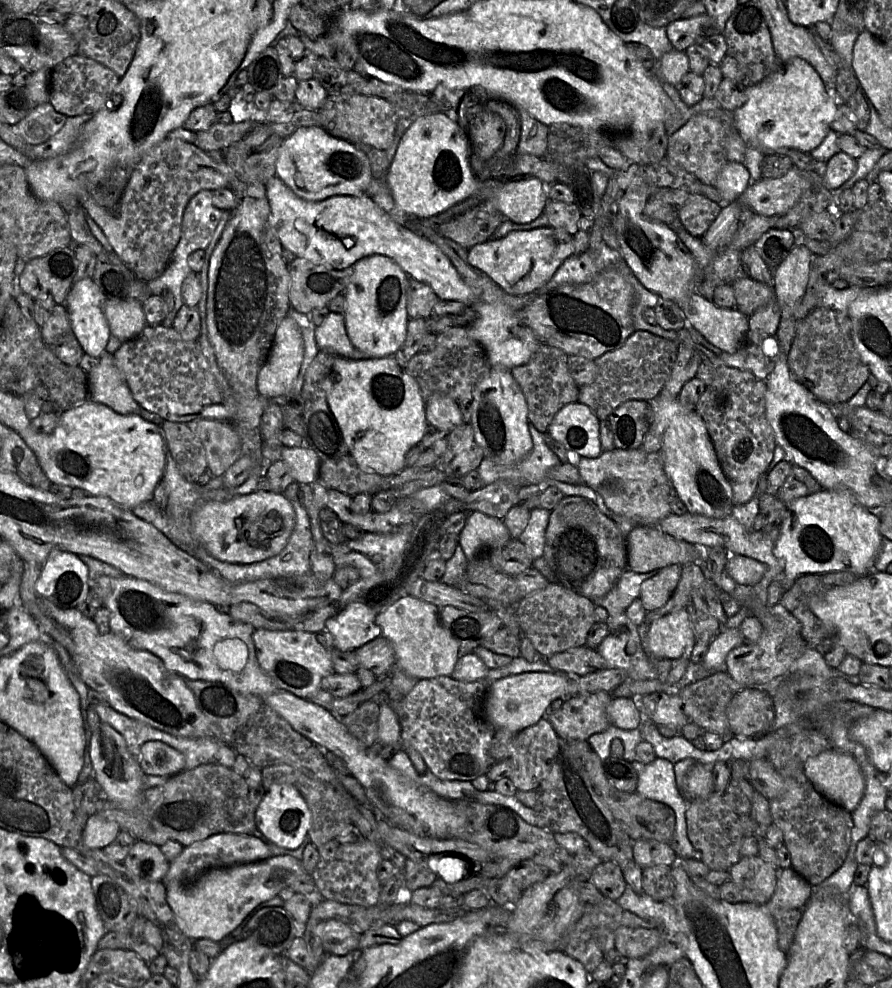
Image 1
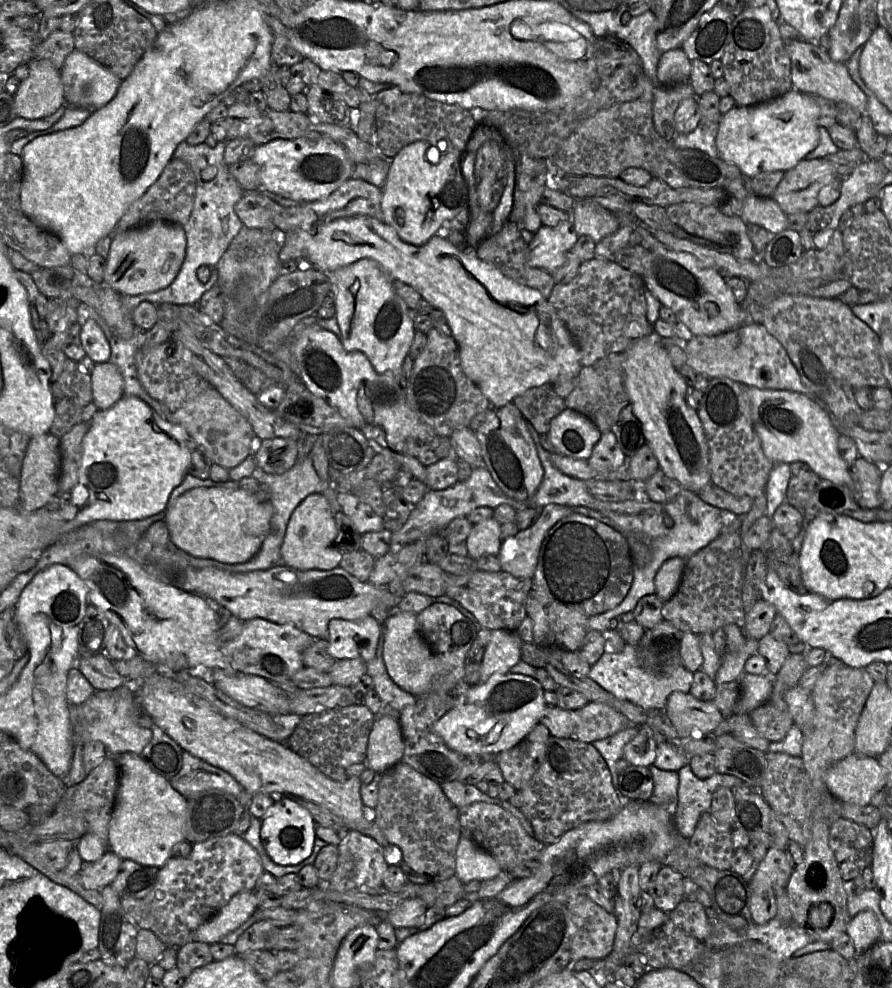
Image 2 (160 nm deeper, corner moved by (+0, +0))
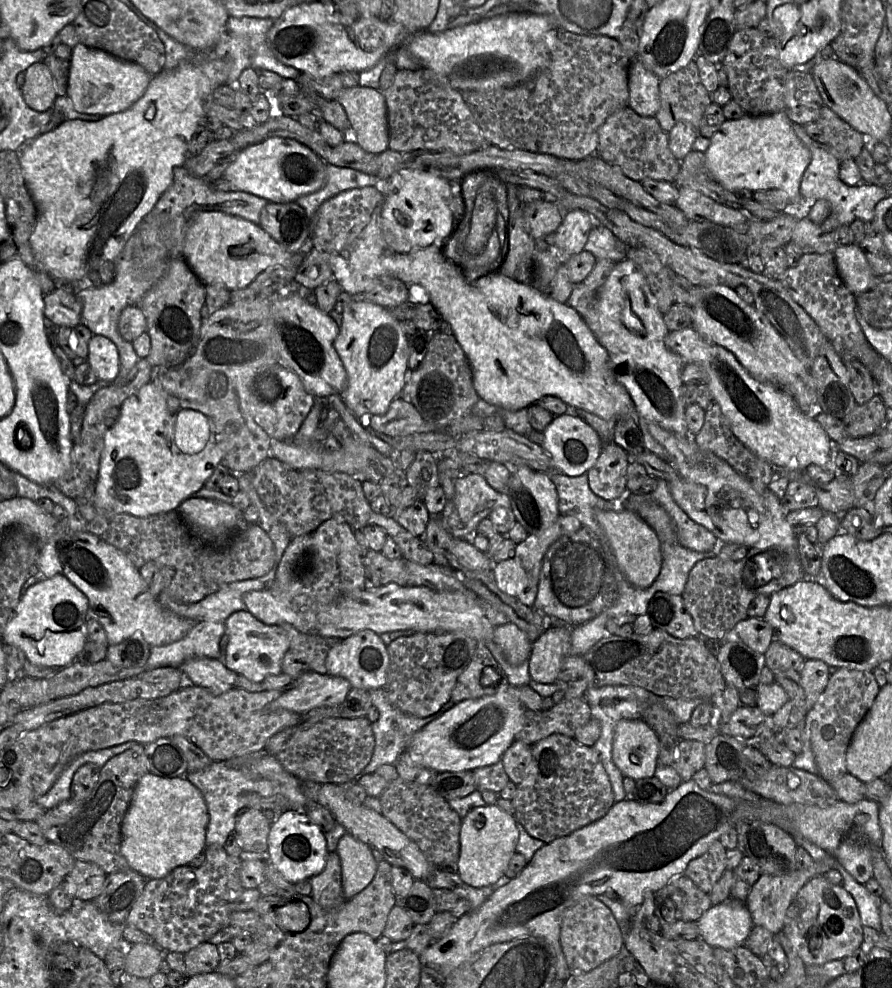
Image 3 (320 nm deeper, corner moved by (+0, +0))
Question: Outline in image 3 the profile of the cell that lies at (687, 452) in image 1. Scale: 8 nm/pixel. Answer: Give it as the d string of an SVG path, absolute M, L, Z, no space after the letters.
M629 259L615 264L599 289L598 297L599 330L594 335L608 353L614 376L634 402L646 450L670 462L665 449L648 431L647 423L657 423L678 435L691 434L685 418L687 406L682 396L681 372L685 363L665 344L669 331L664 314L659 310L643 273Z

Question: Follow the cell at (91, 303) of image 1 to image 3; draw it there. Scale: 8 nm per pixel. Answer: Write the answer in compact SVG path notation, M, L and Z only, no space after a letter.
M93 334L89 341L87 362L97 380L113 382L119 374L120 361L116 345L107 337Z

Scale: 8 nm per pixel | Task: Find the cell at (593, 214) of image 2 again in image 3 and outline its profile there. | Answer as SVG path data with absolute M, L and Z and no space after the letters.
M594 226L591 229L584 249L592 253L596 261L609 259L619 262L628 255L627 245L604 226Z

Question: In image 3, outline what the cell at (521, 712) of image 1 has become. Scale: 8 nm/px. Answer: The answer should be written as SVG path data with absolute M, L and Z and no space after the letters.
M500 686L491 696L465 700L453 705L439 718L415 733L407 747L411 760L424 768L443 772L474 771L499 762L516 740L524 722L525 707L518 697L517 687Z

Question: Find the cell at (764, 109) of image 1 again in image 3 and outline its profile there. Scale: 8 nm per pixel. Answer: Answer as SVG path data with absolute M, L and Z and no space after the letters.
M785 111L761 115L747 113L738 120L725 120L710 137L705 156L711 177L728 191L779 189L797 198L801 197L801 181L811 160L809 149L796 135Z

